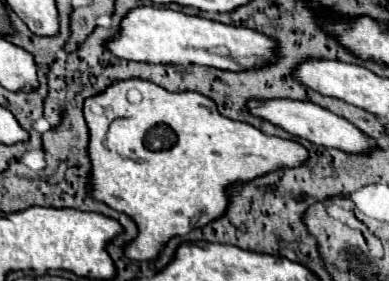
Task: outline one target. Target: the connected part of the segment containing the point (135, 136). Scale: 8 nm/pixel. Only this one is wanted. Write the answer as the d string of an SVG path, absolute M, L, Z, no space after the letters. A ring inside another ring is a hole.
M144 79L114 81L102 93L84 99L84 119L88 125L88 157L92 163L88 175L90 197L126 213L136 223L138 235L124 243L124 255L138 261L156 259L170 237L186 235L220 217L226 211L226 187L230 183L250 181L280 167L296 167L308 155L296 141L270 137L248 123L222 117L212 99L204 95L192 91L170 93ZM94 105L100 105L102 113L96 113L92 109Z

